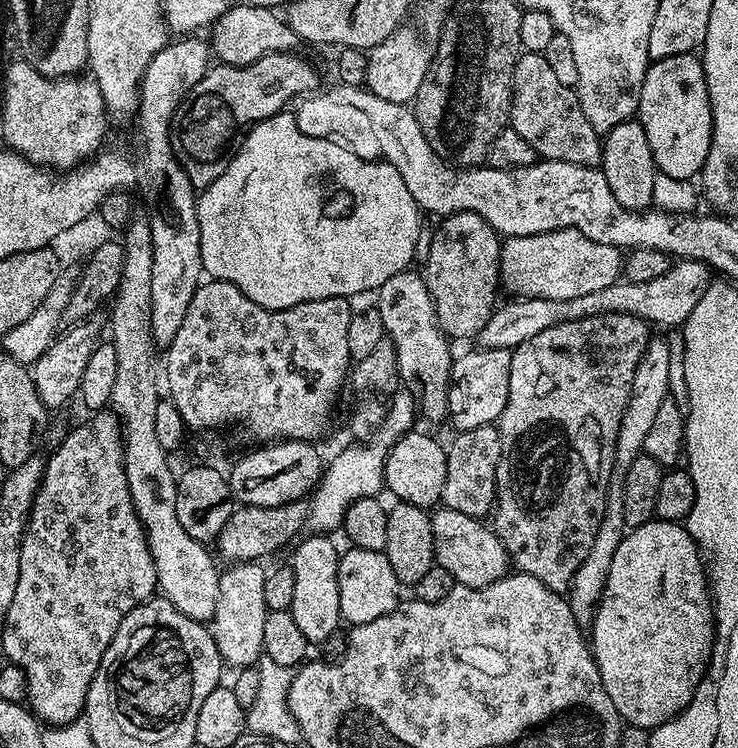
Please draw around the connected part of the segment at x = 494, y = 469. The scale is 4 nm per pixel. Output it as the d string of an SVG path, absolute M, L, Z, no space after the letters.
M496 424L486 426L474 426L474 430L456 432L453 435L452 445L447 445L446 451L446 486L442 486L443 507L450 510L458 510L458 514L484 518L496 507L496 475L498 474L498 462L502 454L502 438L500 429Z

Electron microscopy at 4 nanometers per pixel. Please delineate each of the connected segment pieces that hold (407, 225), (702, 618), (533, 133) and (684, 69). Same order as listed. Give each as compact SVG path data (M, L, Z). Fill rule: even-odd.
M288 110L261 120L259 124L247 129L246 135L239 141L230 166L226 166L221 176L214 178L210 187L199 193L196 209L204 272L213 280L229 280L231 284L238 286L238 290L242 290L242 294L246 294L246 298L258 302L263 308L289 308L318 298L356 298L359 292L375 293L384 285L386 278L394 278L394 274L405 271L411 265L408 263L411 262L412 255L416 252L416 243L420 240L420 216L422 217L421 208L414 202L410 190L406 190L406 182L402 182L402 174L398 174L393 164L361 158L333 140L302 134L296 124L295 115Z
M653 518L648 523L631 529L625 535L624 540L618 546L618 550L614 550L614 562L610 562L604 593L596 606L596 617L592 620L590 631L592 631L592 636L590 632L590 647L600 671L602 686L606 690L606 694L610 694L610 702L614 702L620 719L625 725L649 730L659 728L666 721L673 720L692 701L697 686L700 685L704 673L708 670L708 663L712 661L712 650L716 642L716 617L710 591L710 576L706 571L706 561L699 545L692 539L683 523Z
M524 52L516 59L512 71L512 110L510 126L530 146L534 146L537 157L558 162L574 162L596 166L602 160L602 140L586 122L582 106L576 97L576 89L562 86L553 68L538 52Z
M687 52L651 61L646 78L642 82L638 119L642 130L646 130L646 142L650 142L650 154L654 158L659 175L679 180L699 177L714 131L714 117L706 90L703 59Z

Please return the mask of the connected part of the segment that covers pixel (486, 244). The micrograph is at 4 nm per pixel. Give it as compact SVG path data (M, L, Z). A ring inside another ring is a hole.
M455 212L439 221L436 233L432 236L432 245L428 248L428 261L422 267L422 275L426 282L426 290L430 290L430 298L436 311L436 325L449 338L464 340L467 336L479 337L480 331L492 317L497 307L496 286L501 285L500 279L500 246L501 237L478 214L473 212Z

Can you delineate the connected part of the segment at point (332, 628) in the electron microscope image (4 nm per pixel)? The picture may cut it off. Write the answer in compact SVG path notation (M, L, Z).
M310 534L293 554L290 566L294 570L294 602L290 609L294 622L306 634L309 645L328 640L342 624L338 602L338 566L342 555L328 534Z

